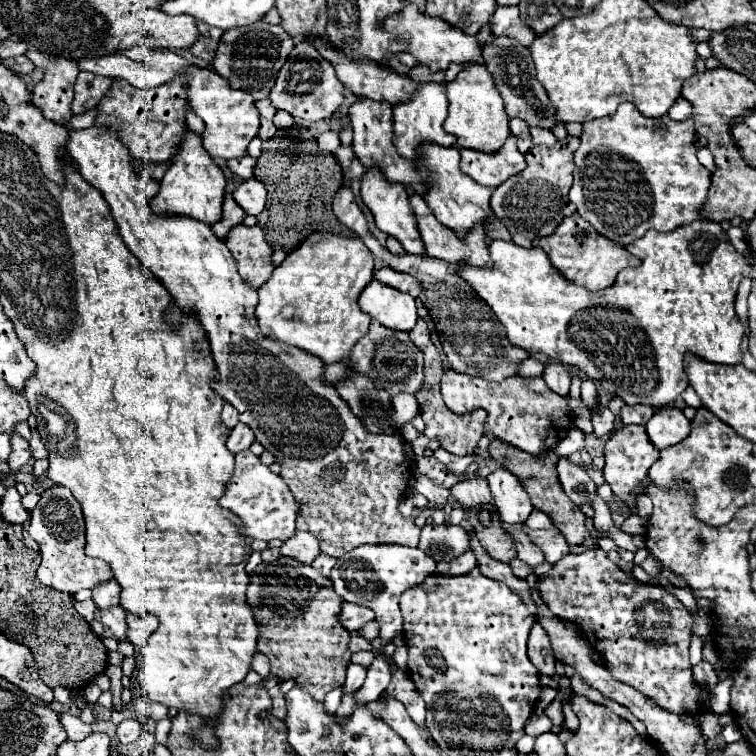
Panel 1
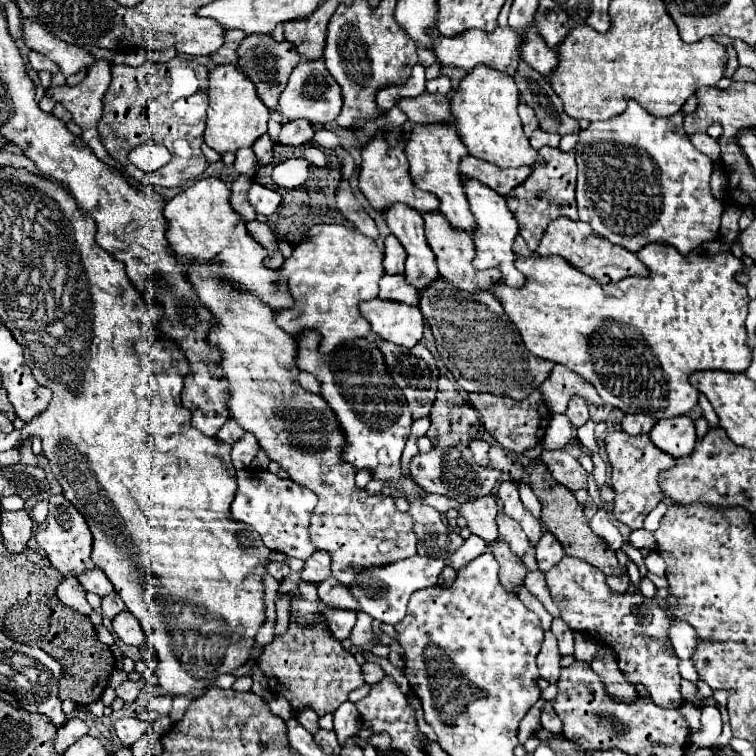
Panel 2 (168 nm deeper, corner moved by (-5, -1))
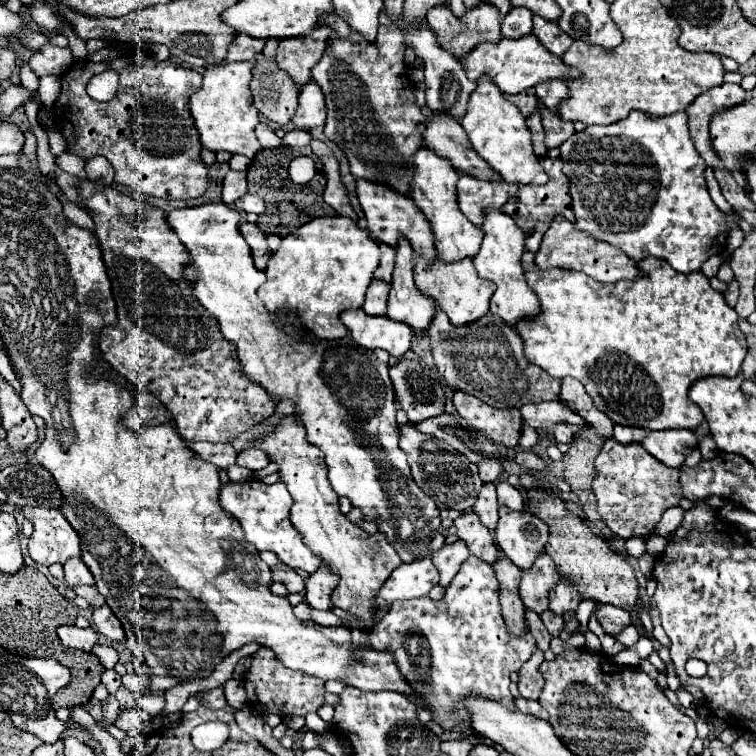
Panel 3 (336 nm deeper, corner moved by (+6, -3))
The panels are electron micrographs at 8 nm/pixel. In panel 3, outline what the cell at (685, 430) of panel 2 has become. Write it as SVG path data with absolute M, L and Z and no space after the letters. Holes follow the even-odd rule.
M670 429L670 431L650 431L642 441L644 449L650 451L660 463L680 469L684 459L692 449L698 447L698 439L688 429Z

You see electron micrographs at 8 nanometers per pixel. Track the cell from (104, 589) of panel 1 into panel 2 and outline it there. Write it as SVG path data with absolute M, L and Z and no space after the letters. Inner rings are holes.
M93 569L93 571L85 571L79 575L79 583L83 585L85 591L97 593L99 597L107 597L111 593L115 593L115 587L111 585L111 581L107 579L107 575L101 569Z

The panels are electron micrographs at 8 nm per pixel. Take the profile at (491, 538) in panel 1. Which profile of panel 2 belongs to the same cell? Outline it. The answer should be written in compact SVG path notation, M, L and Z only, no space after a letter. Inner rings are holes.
M493 541L489 545L489 551L495 555L495 559L499 563L499 579L501 579L501 583L509 591L515 591L517 585L521 585L525 575L527 575L527 567L523 565L521 557L511 553L511 549L507 549L507 543L503 543L503 541Z

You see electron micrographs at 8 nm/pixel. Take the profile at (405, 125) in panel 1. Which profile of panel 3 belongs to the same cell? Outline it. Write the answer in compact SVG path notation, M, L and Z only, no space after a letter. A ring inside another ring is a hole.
M422 147L414 155L414 179L412 179L412 199L420 211L424 211L424 217L432 225L434 233L434 247L436 257L444 263L454 263L464 257L474 257L480 249L480 243L484 239L480 227L472 225L460 207L456 207L456 181L458 173L452 169L448 159L440 159L434 151L428 147Z

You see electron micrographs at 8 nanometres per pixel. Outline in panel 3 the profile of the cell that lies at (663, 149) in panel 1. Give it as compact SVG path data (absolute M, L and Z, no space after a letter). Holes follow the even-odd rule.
M632 111L626 119L606 127L590 125L586 131L574 133L560 147L560 159L564 163L564 175L570 179L570 195L576 213L574 225L596 239L622 249L634 261L658 257L668 261L678 273L700 271L708 257L724 251L730 225L740 219L738 213L722 213L710 199L704 177L706 163L692 143L686 111L668 117Z

